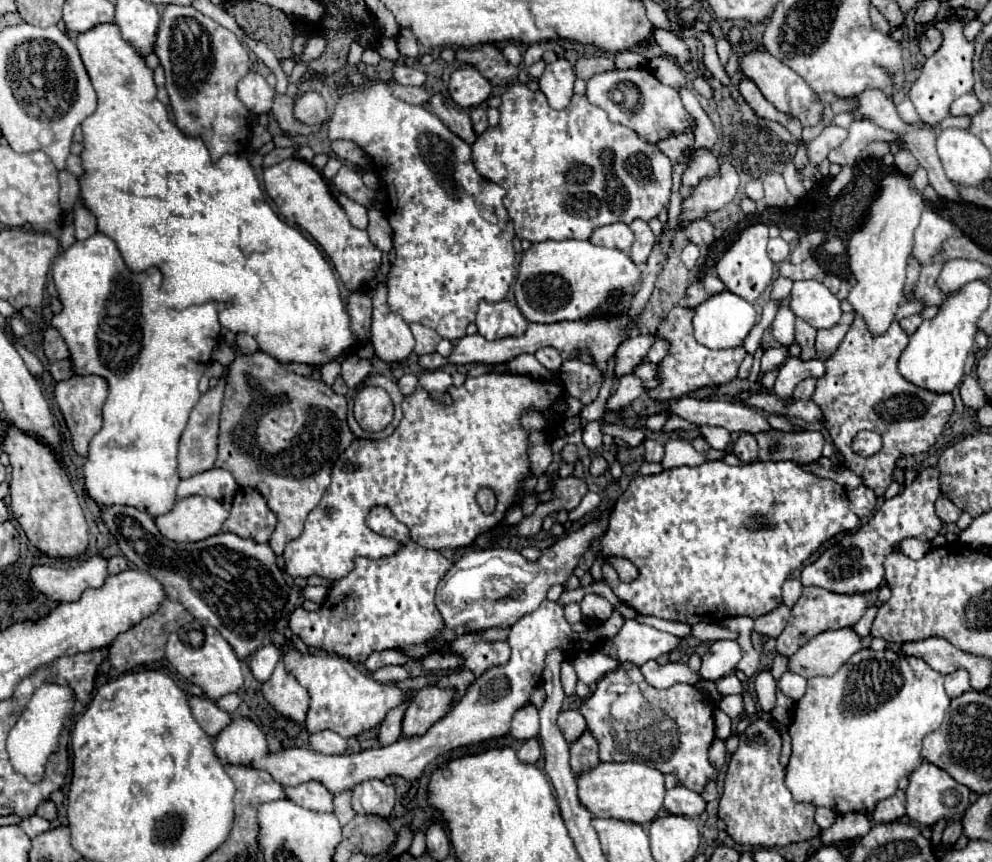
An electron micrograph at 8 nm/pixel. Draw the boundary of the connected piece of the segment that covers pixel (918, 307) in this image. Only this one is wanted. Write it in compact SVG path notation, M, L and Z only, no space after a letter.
M904 301L898 309L898 319L902 317L908 317L908 315L914 315L914 313L920 313L922 311L922 301Z

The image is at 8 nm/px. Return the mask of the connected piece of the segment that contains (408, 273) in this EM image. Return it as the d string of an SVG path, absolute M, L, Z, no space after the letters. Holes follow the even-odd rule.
M374 83L370 85L368 89L362 89L362 91L356 91L356 93L350 93L350 95L344 95L338 99L336 103L336 109L334 109L334 115L328 123L328 137L334 141L334 139L346 139L346 141L354 141L358 143L372 159L374 159L374 165L376 165L376 173L386 189L386 195L388 195L388 221L390 221L390 227L394 231L394 253L396 253L396 263L392 265L392 273L388 273L388 307L396 313L400 313L404 317L406 323L422 323L430 329L434 329L438 335L442 335L444 339L450 339L450 341L458 341L460 337L466 335L466 327L468 323L472 323L476 319L476 309L478 309L478 301L486 299L490 303L496 303L496 301L502 301L514 281L514 275L516 275L516 251L512 247L512 239L514 239L514 227L512 227L512 221L508 217L508 211L504 209L502 205L502 199L506 195L506 189L484 179L474 163L472 163L472 157L470 157L470 145L466 141L462 141L460 137L456 137L434 113L430 113L426 107L420 107L420 105L408 105L400 99L396 99L392 95L392 89L386 85L386 83ZM480 207L488 213L494 213L496 215L496 223L488 223L484 217L482 217L482 211Z

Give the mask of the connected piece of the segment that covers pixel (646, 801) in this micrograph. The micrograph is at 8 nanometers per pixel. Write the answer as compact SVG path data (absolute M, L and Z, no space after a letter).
M600 763L578 775L578 795L594 817L612 817L630 823L650 823L662 809L666 787L664 773L644 763Z

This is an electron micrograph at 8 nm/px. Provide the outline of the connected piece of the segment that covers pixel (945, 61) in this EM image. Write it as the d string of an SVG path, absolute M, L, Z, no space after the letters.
M962 7L962 9L956 9L954 13L962 15L962 19L960 21L950 21L950 23L944 23L944 21L934 23L934 27L940 29L942 35L944 35L942 47L934 55L930 55L926 59L920 77L916 79L916 83L908 91L908 99L914 103L920 121L926 123L926 125L930 125L930 127L936 127L940 121L944 121L946 117L950 117L950 105L952 105L952 101L956 97L964 95L964 93L970 93L972 87L974 87L974 79L972 79L974 45L964 39L962 27L964 27L966 21L976 19L976 11Z

